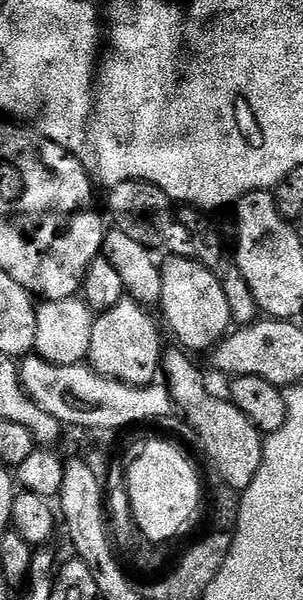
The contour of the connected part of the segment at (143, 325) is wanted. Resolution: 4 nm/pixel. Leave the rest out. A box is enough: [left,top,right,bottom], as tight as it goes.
[87,296,162,386]

